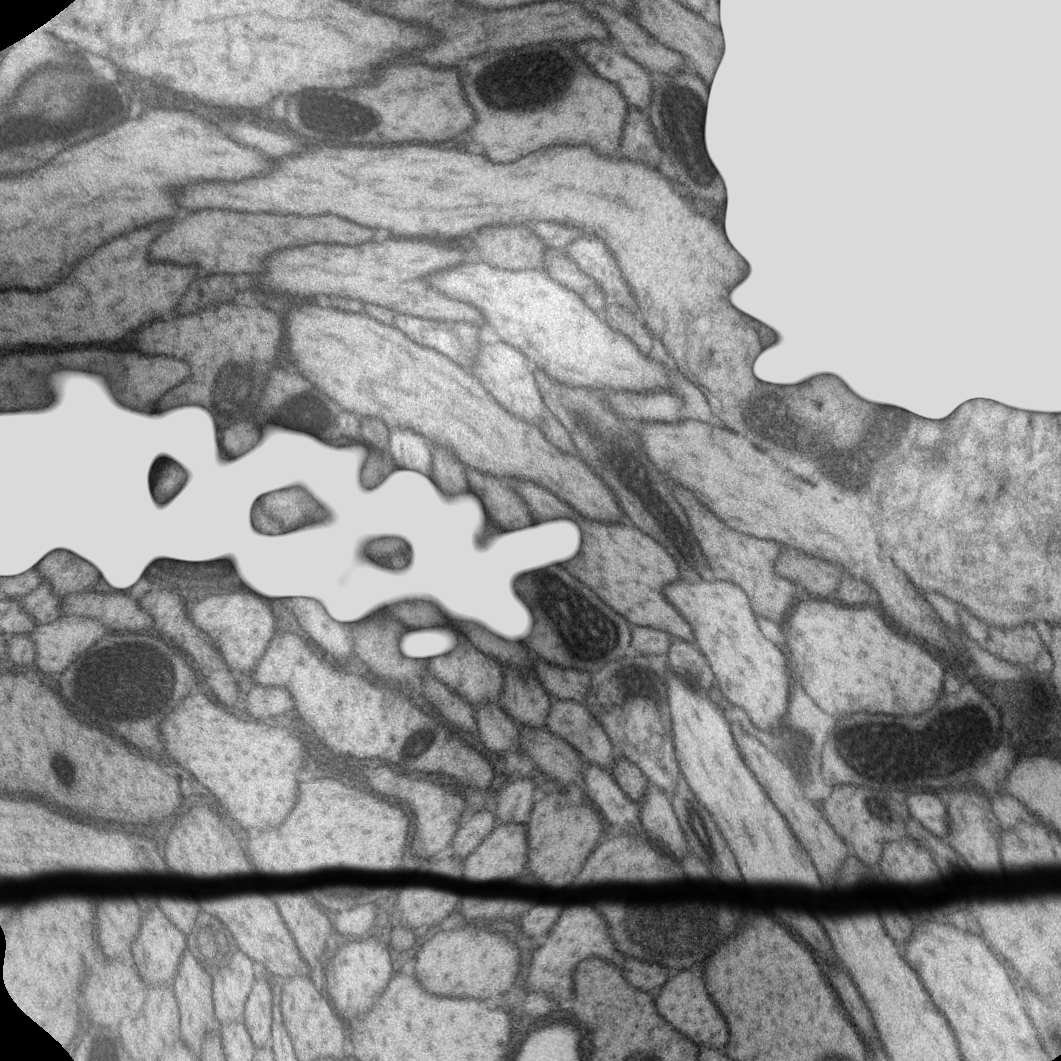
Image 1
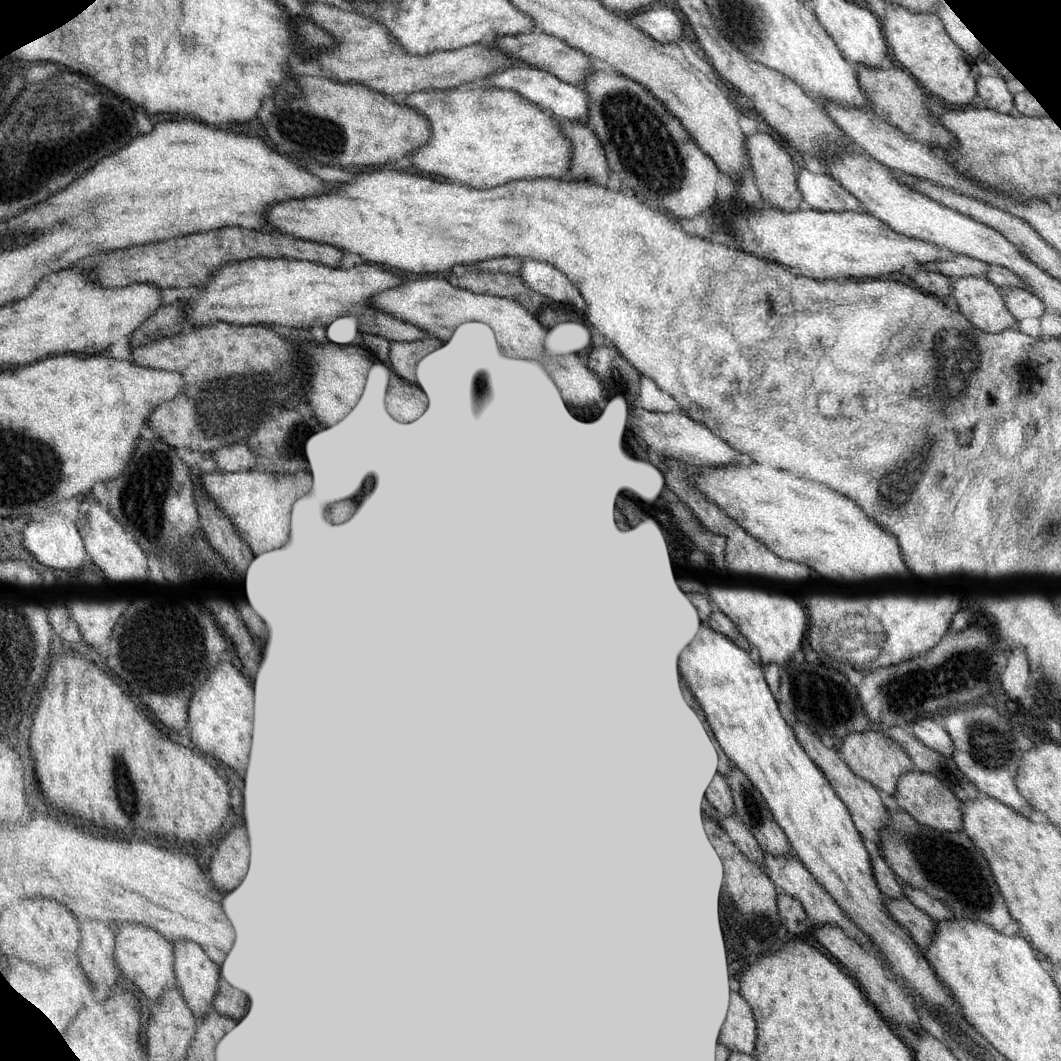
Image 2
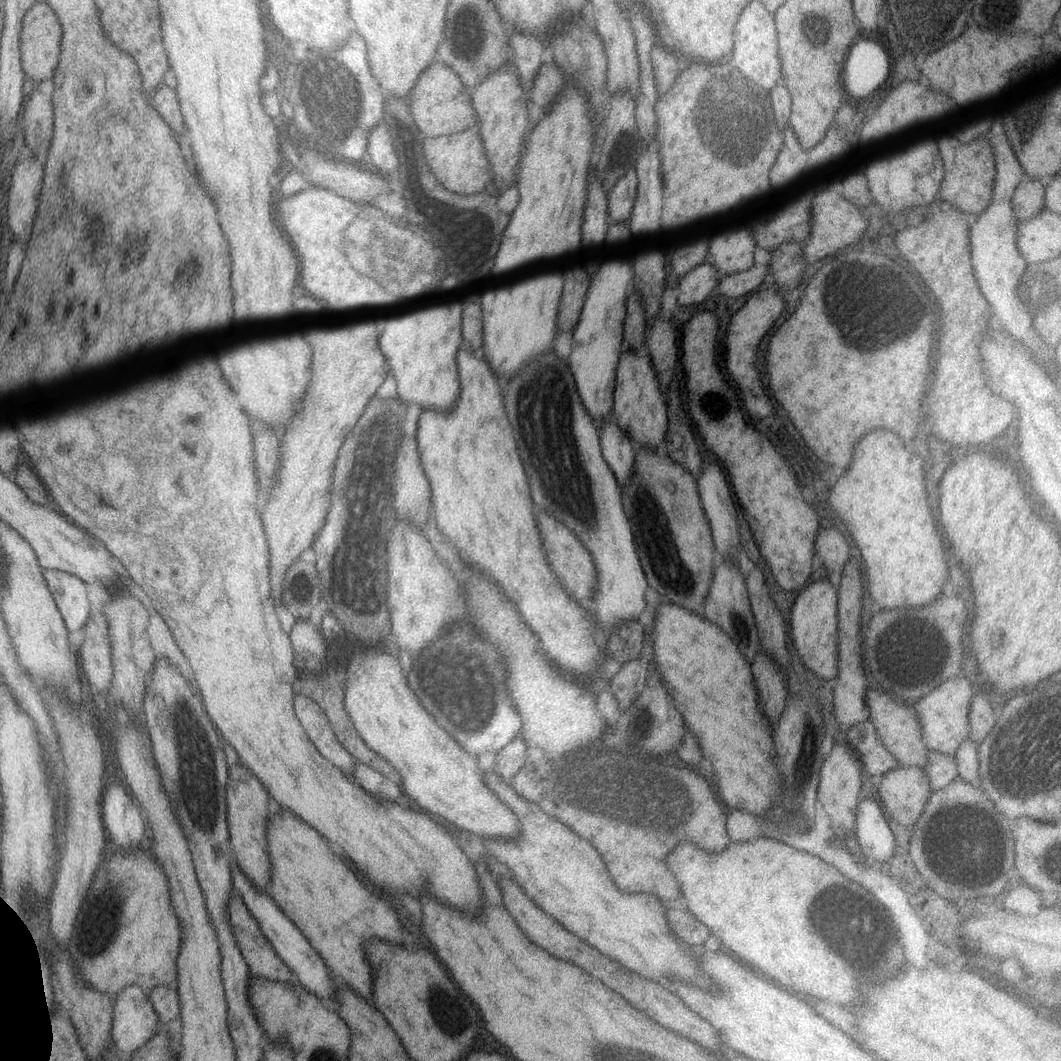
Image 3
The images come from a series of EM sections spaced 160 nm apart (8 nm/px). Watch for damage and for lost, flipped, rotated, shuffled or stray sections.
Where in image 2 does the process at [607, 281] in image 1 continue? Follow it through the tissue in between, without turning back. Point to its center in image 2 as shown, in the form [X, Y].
[543, 279]

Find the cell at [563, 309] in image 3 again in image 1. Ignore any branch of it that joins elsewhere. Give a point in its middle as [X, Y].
[575, 686]

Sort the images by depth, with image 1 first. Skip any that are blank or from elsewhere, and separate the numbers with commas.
1, 2, 3

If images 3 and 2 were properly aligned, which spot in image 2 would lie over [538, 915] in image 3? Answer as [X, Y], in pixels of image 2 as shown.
[271, 246]

